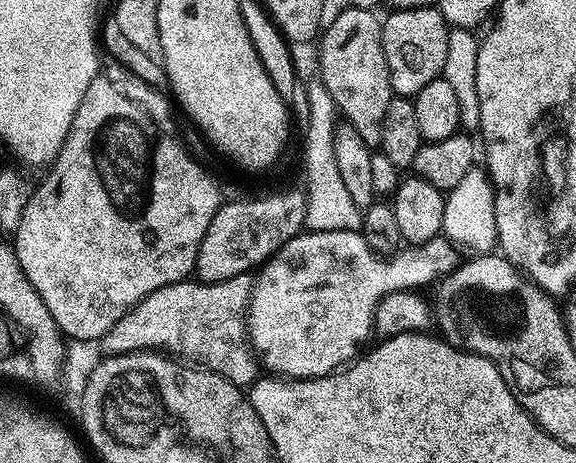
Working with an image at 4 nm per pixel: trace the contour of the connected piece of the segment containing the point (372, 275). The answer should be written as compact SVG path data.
M304 230L295 235L276 255L272 255L262 267L258 268L257 274L253 279L251 288L251 298L247 304L247 338L253 348L254 354L261 362L262 368L272 376L288 379L320 379L323 375L332 374L344 365L350 364L352 360L360 354L363 342L367 338L372 338L375 326L375 307L381 299L394 291L406 291L408 289L430 288L432 284L455 270L461 262L459 256L460 248L446 237L436 237L418 245L408 246L400 250L399 254L390 257L380 257L371 250L371 246L365 241L365 237L359 231L331 231L317 232Z

